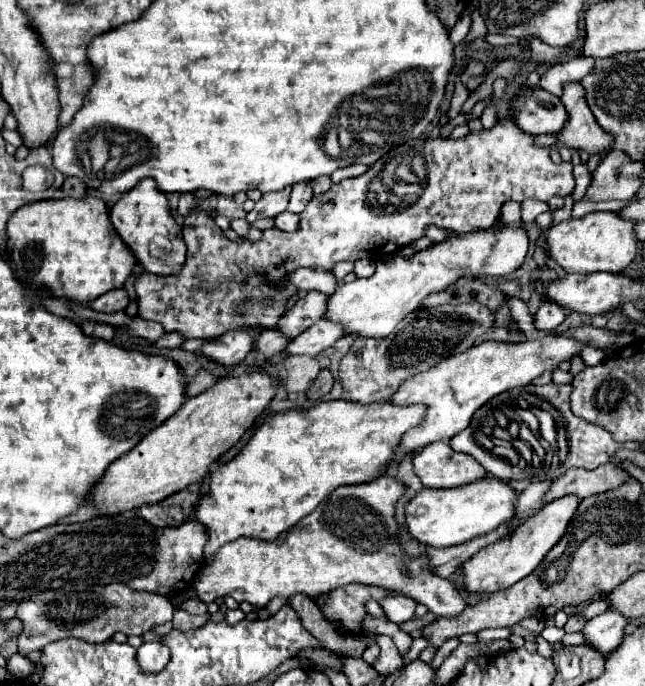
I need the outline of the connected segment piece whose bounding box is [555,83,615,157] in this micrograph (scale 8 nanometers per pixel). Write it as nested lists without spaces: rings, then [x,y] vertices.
[[[571,83],[565,87],[561,95],[563,107],[567,109],[567,123],[563,131],[557,133],[557,147],[585,151],[589,155],[607,155],[607,151],[613,151],[613,137],[607,135],[595,123],[595,117],[591,115],[591,109],[585,103],[585,93],[579,83]]]

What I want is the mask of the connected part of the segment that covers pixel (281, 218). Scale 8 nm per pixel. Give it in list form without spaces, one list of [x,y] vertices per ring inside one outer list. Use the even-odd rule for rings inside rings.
[[[283,211],[275,217],[275,227],[281,231],[295,231],[295,229],[299,229],[299,215],[295,215],[291,211]]]

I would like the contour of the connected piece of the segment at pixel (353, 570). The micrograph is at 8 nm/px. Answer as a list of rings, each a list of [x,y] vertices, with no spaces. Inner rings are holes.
[[[381,475],[371,483],[339,487],[307,519],[301,519],[291,531],[283,531],[275,541],[237,539],[225,543],[207,567],[201,569],[193,591],[203,603],[231,595],[237,603],[247,601],[253,607],[265,607],[273,597],[305,593],[313,599],[337,587],[359,583],[403,593],[437,617],[459,615],[467,603],[453,581],[439,579],[427,569],[423,555],[409,561],[411,577],[403,573],[405,557],[395,537],[399,529],[395,523],[395,503],[403,493],[405,487],[389,475]]]

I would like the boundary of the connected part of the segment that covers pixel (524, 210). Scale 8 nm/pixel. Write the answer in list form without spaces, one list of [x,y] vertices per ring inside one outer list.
[[[526,199],[521,203],[521,217],[522,222],[531,223],[542,213],[549,210],[547,202],[535,200],[535,199]]]

